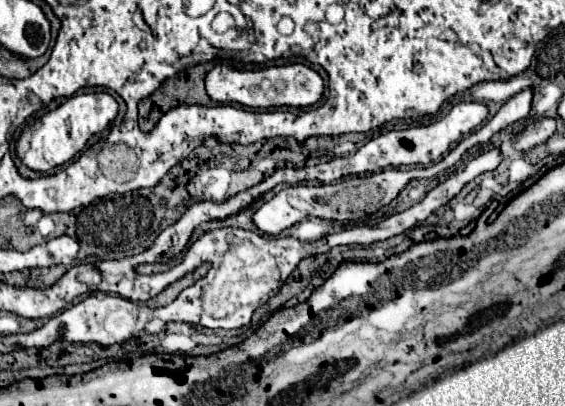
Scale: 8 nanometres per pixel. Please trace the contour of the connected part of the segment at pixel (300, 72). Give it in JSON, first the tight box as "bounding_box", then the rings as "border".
{"bounding_box":[205,63,323,109],"border":[[[293,63],[281,67],[267,67],[259,71],[237,71],[227,65],[213,67],[205,77],[207,95],[217,103],[241,103],[251,109],[269,107],[311,107],[323,97],[323,79],[307,65]]]}

